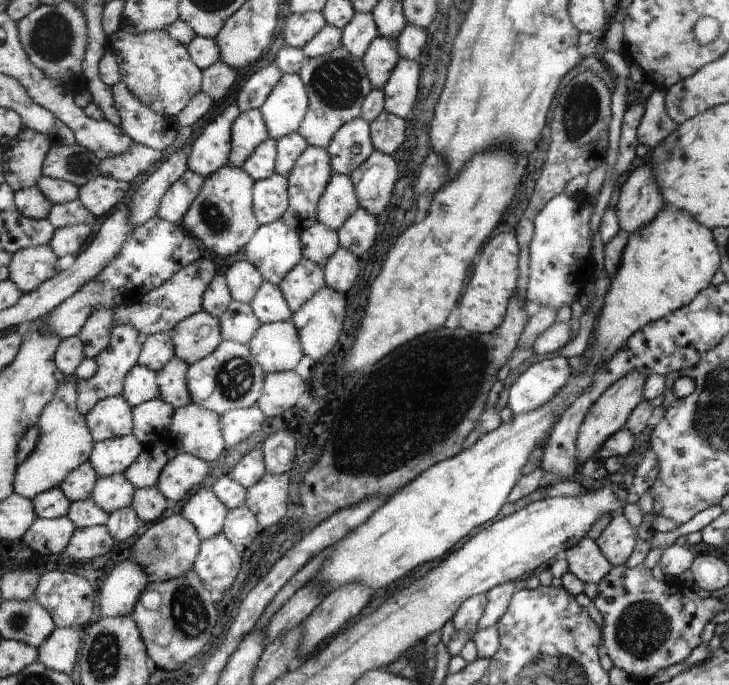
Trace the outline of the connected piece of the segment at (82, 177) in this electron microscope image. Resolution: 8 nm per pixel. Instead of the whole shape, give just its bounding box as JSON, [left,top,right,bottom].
[44,142,104,188]

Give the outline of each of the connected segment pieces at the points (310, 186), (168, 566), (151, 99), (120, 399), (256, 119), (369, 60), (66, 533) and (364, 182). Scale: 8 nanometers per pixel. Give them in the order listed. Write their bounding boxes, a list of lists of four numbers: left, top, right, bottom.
[[281,146,333,232],[133,512,201,583],[108,29,203,117],[87,395,135,443],[229,110,270,167],[362,36,399,90],[23,516,76,555],[352,150,397,217]]

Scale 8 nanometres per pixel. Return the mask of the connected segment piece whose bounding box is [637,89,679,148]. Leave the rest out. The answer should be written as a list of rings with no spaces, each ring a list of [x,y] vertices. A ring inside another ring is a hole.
[[[653,89],[649,92],[645,113],[637,128],[640,144],[644,144],[648,148],[654,148],[660,144],[679,127],[666,112],[665,93],[665,91]]]

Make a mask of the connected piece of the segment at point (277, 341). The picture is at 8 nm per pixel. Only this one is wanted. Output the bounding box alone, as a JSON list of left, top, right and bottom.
[247,321,304,373]

